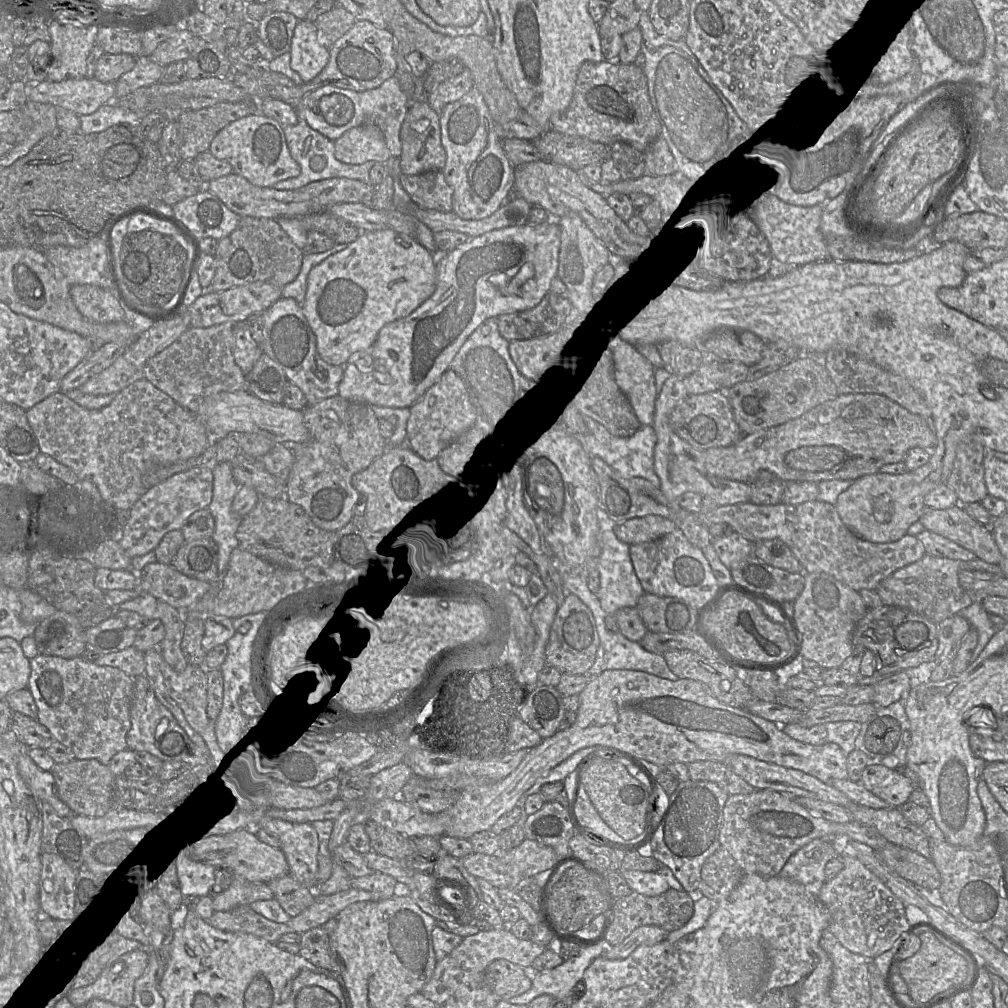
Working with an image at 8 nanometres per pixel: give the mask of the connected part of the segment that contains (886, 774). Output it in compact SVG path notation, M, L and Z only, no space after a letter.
M878 764L868 765L864 769L860 783L888 803L890 808L900 808L908 802L917 787L902 770L892 770Z

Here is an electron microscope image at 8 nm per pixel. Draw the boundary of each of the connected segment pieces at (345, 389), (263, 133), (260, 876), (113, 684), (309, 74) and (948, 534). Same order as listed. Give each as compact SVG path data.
M549 218L548 221L542 224L525 224L523 226L492 230L480 236L472 237L457 248L446 252L436 264L436 289L434 293L408 316L386 324L379 331L374 344L369 349L352 355L350 360L343 366L344 374L338 386L338 395L348 401L364 403L370 406L410 408L418 402L418 400L424 396L425 392L450 368L450 364L461 346L486 319L531 309L540 303L544 295L550 291L551 281L557 276L559 248L560 228L557 220Z
M257 112L231 122L212 139L209 152L228 162L234 174L251 184L272 188L275 183L300 175L299 165L292 159L280 124Z
M237 829L224 836L226 867L248 882L268 883L289 874L289 865L280 848L260 841L250 829Z
M37 655L30 659L28 681L38 709L37 720L53 737L72 750L76 759L96 759L108 765L118 752L128 748L126 736L131 728L130 705L134 692L134 678L116 667L100 666L82 656L65 659L57 656Z
M298 21L291 40L290 66L303 83L310 82L327 65L329 49L320 42L314 23Z
M959 505L945 510L925 507L919 522L925 530L955 542L987 563L999 564L1002 561L990 527L977 523Z

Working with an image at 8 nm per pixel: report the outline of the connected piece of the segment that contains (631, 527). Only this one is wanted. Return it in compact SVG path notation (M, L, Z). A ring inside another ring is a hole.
M647 515L617 523L614 533L621 542L635 545L657 540L676 529L675 523L668 518Z

